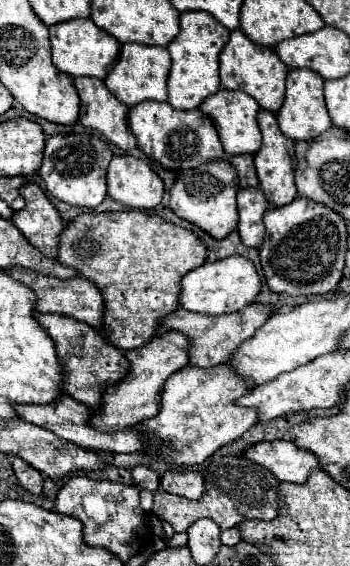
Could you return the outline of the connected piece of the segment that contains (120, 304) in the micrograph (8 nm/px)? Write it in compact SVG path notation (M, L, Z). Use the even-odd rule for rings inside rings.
M128 210L128 212L86 212L86 214L80 214L76 216L62 232L62 238L60 238L60 252L58 252L58 260L70 268L78 268L78 272L92 280L94 284L98 284L98 288L102 290L104 294L104 302L106 302L106 310L104 310L104 330L102 330L102 336L106 340L110 340L114 346L122 348L122 350L132 350L132 348L140 348L144 346L146 342L150 342L150 338L154 338L158 332L160 332L160 320L170 316L176 308L180 308L180 280L186 272L202 266L206 262L206 256L208 256L208 246L188 228L180 226L180 224L172 224L172 222L166 222L162 220L160 216L156 214L148 214L148 212L140 212L140 210Z

